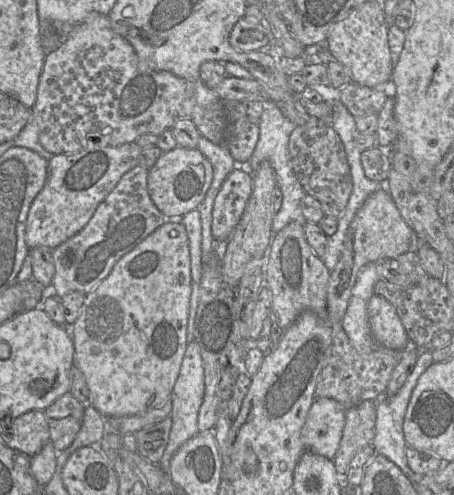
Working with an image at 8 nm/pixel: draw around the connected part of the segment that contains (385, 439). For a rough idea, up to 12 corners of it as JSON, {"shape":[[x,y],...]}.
{"shape":[[421,350],[402,388],[376,401],[373,447],[409,478],[404,418],[412,392],[434,362]]}

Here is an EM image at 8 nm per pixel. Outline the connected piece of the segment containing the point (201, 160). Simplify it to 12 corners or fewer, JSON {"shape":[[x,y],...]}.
{"shape":[[197,148],[163,152],[148,193],[164,217],[196,210],[213,181]]}

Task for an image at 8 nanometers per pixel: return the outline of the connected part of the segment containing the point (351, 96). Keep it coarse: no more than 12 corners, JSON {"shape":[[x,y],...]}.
{"shape":[[349,83],[340,101],[355,119],[379,114],[395,85]]}

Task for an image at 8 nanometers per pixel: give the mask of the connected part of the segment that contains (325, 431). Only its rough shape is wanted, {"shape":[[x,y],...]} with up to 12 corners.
{"shape":[[317,398],[301,430],[305,451],[334,459],[346,408]]}

